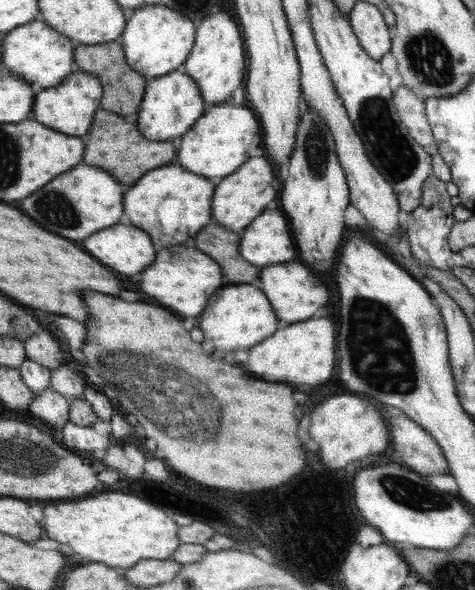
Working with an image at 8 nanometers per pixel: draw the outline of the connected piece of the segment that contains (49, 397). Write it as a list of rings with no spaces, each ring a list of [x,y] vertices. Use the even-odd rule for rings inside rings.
[[[49,387],[42,393],[35,394],[28,409],[34,417],[59,430],[69,420],[70,404],[71,400]]]

